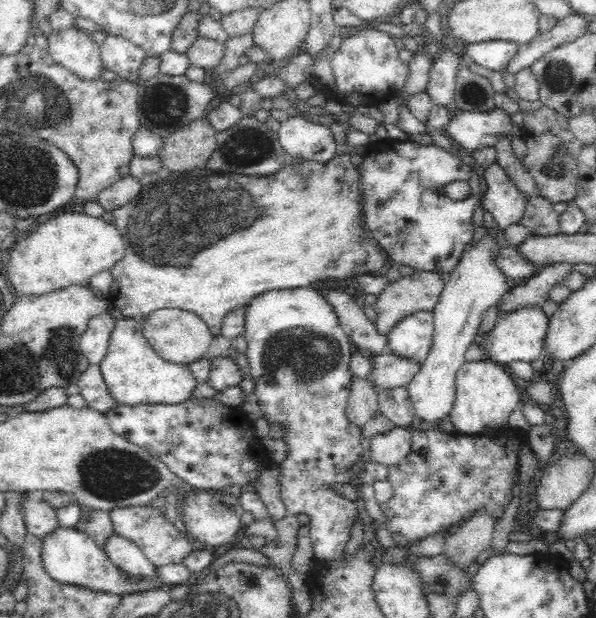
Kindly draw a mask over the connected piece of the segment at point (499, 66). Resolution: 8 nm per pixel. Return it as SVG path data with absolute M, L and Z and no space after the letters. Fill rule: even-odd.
M491 40L469 44L466 59L472 59L477 65L502 72L517 52L518 45L513 42Z

